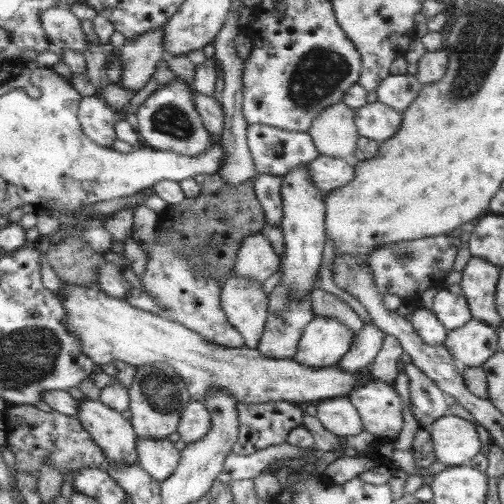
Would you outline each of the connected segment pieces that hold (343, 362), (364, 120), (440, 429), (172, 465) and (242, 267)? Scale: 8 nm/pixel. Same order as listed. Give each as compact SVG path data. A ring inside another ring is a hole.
M374 322L365 325L360 334L353 338L350 350L344 354L336 366L348 374L366 371L379 354L383 336L386 335L377 328Z
M380 101L366 103L355 110L355 126L359 136L375 141L392 138L401 128L402 112Z
M457 415L442 416L427 429L432 435L438 468L461 465L481 452L475 424Z
M139 438L140 466L156 480L168 480L179 469L182 461L181 450L169 439Z
M262 232L244 238L235 262L238 276L248 277L250 282L263 286L269 276L278 272L281 258L274 252L270 241Z

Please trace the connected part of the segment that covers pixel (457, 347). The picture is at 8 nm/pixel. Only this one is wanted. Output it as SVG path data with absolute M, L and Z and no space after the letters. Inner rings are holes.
M475 319L460 329L448 331L442 346L464 367L482 367L488 358L499 352L495 330Z

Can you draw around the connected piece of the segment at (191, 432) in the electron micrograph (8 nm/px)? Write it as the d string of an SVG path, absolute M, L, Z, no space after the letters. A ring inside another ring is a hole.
M193 401L185 410L179 434L188 444L206 437L212 428L212 418L206 404Z

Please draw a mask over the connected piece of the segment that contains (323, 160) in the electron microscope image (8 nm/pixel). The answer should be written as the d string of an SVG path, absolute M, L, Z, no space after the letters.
M320 155L314 158L308 166L308 176L312 184L327 194L331 190L348 184L354 179L354 166L346 160Z

